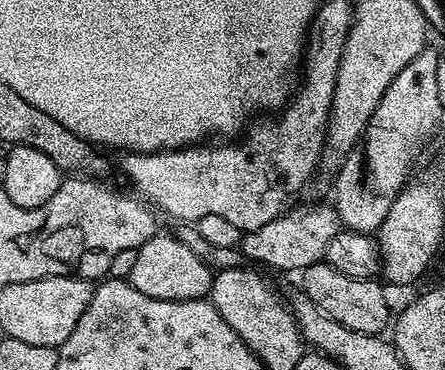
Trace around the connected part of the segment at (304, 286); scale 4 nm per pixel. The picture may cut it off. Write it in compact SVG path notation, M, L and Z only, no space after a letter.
M325 260L318 261L301 271L300 289L324 312L324 316L332 316L336 324L344 324L344 328L352 328L352 332L365 334L382 334L391 325L392 310L386 303L386 294L382 291L383 283L374 278L354 279L337 271Z

